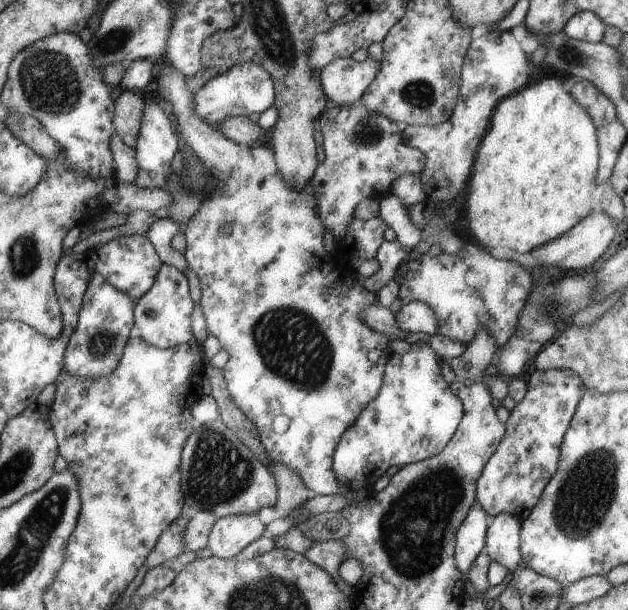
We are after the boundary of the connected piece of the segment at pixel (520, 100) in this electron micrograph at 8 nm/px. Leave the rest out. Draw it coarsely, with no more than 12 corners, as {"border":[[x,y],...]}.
{"border":[[561,78],[498,104],[462,206],[525,254],[591,215],[595,124]]}

